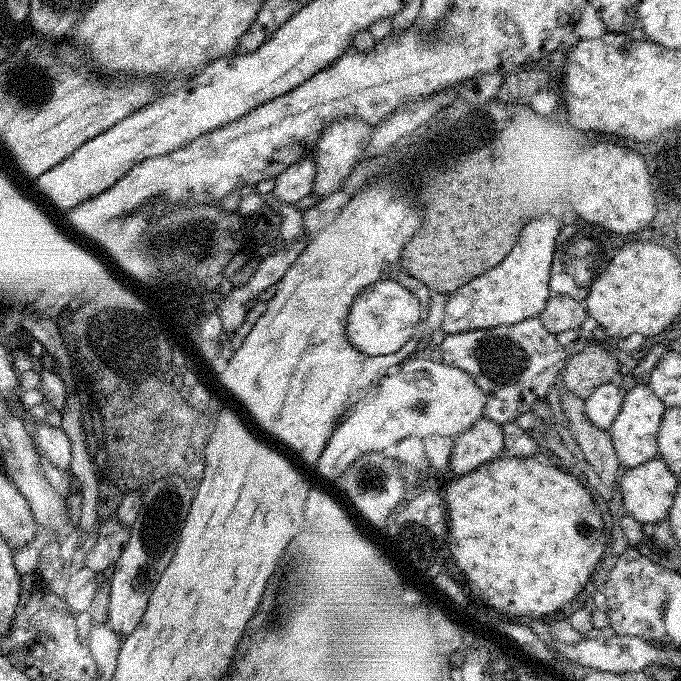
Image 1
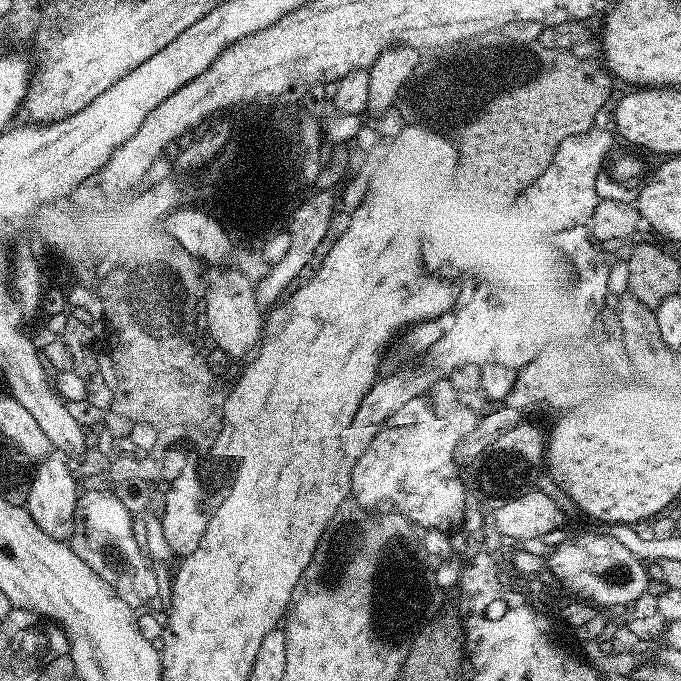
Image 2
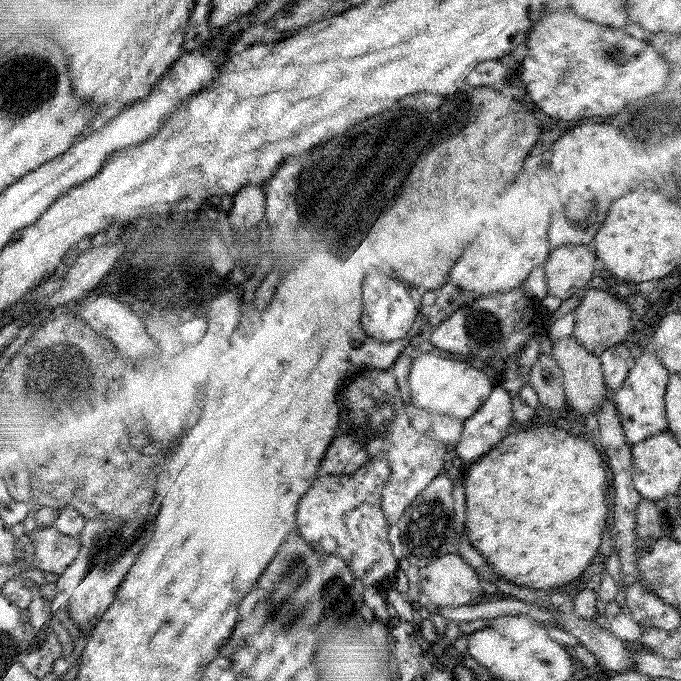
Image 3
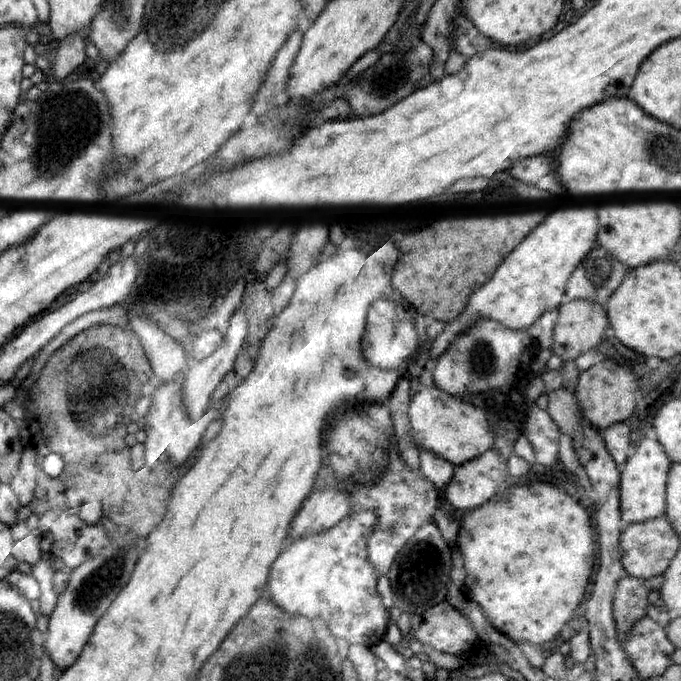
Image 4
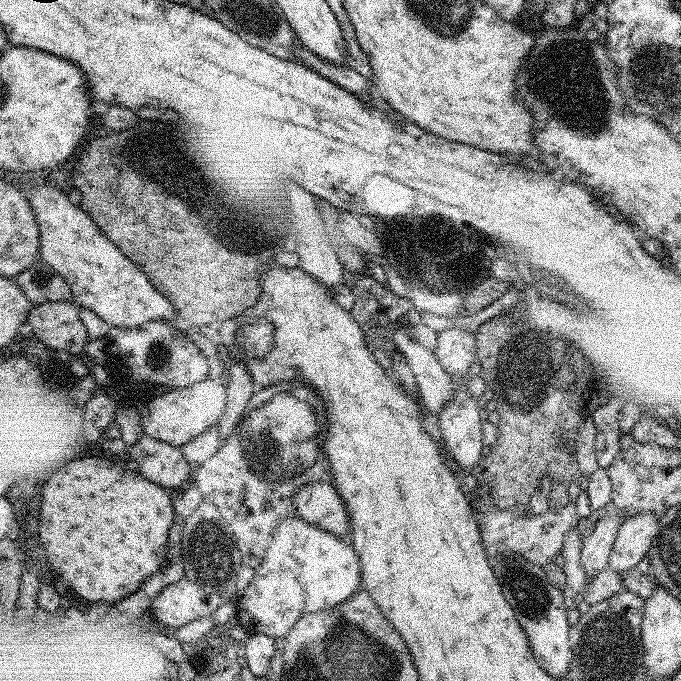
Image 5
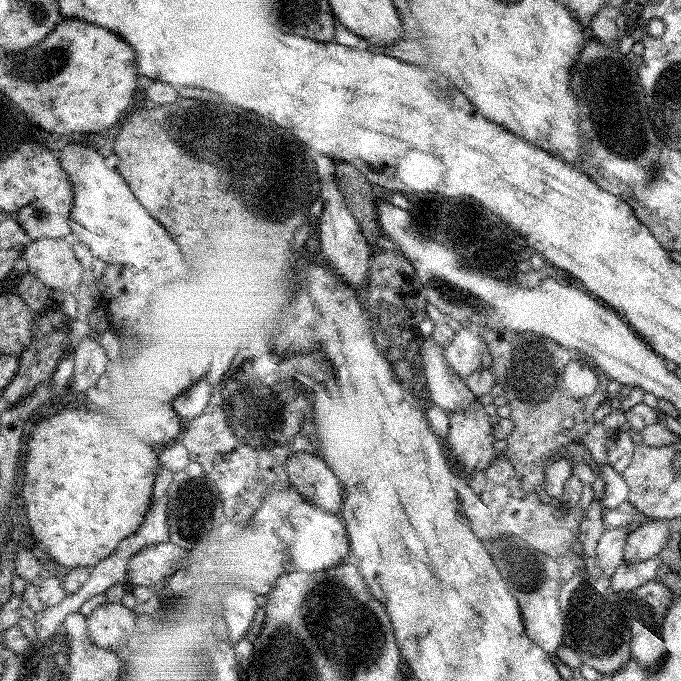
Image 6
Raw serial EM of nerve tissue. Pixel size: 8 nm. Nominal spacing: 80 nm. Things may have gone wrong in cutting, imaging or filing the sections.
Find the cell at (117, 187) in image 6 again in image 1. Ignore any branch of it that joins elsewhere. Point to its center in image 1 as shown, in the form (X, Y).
(518, 290)

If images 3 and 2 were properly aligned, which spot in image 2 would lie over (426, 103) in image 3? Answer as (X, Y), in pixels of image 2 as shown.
(520, 31)

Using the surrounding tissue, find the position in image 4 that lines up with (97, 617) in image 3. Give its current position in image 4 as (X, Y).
(74, 647)

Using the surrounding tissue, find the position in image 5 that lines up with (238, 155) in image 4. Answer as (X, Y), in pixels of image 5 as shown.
(380, 112)

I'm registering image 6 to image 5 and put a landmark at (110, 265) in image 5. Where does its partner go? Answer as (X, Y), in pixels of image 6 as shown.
(140, 226)

